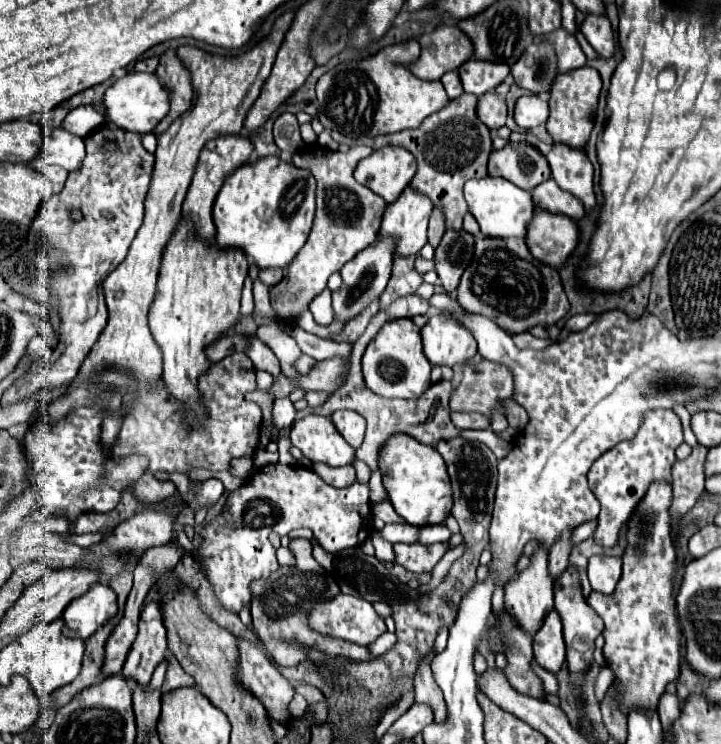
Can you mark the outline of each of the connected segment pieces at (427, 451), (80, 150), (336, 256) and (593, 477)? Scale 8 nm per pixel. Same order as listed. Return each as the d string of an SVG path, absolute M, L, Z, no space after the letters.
M395 435L385 443L379 457L379 467L383 471L383 485L389 493L391 505L409 525L423 527L445 523L453 507L453 489L445 461L435 447L421 445L407 435Z
M51 129L43 145L43 155L47 163L59 165L71 173L73 169L81 169L81 161L85 159L85 141L65 129Z
M355 145L347 153L327 151L323 147L307 147L293 153L291 163L299 169L309 169L317 181L317 189L315 189L317 211L307 243L285 271L283 281L279 281L269 289L271 305L275 307L279 319L283 321L295 319L295 315L307 309L313 297L317 297L325 289L329 275L341 271L341 267L347 261L351 261L359 251L363 251L365 247L373 245L373 241L377 241L381 217L387 203L371 189L367 189L365 185L353 179L353 171L357 163L371 153L373 149L365 145Z
M649 411L645 413L645 421L639 433L631 441L623 441L603 453L593 467L589 469L589 489L601 503L601 513L597 519L597 527L591 535L595 545L599 547L615 547L619 541L621 529L629 523L633 509L645 497L649 485L653 481L669 481L673 483L671 467L677 461L675 449L683 443L683 425L679 415L673 411Z

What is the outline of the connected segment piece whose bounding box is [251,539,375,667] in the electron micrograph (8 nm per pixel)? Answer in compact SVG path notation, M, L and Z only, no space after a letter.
M293 539L291 545L295 547L295 559L297 563L293 567L283 565L275 573L271 573L269 579L255 581L251 585L253 597L251 597L251 617L253 617L253 627L257 637L265 643L269 655L283 667L297 667L301 661L307 657L299 653L293 647L285 647L285 641L295 641L303 643L307 647L321 649L329 655L345 655L355 661L373 661L375 657L369 653L367 647L353 645L351 641L341 641L337 637L325 637L321 633L313 633L309 629L309 613L313 611L315 603L325 603L341 593L337 581L329 571L325 571L311 555L311 543L307 539Z

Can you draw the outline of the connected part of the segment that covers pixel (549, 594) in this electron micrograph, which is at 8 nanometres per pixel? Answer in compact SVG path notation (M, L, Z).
M539 545L535 555L531 557L531 565L523 569L521 575L517 575L515 581L511 581L505 587L505 611L519 623L521 629L525 629L525 633L535 635L543 625L543 615L547 615L551 609L553 609L553 579L547 573L547 553Z

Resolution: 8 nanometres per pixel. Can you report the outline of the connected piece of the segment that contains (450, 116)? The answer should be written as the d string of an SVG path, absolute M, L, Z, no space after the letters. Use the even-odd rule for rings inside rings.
M493 91L485 93L481 99L477 95L463 93L461 97L451 99L449 105L439 113L429 115L419 129L409 129L409 131L405 129L405 133L401 131L385 137L373 137L369 139L369 145L373 149L395 145L413 153L417 159L417 173L409 187L417 189L419 193L427 193L427 197L433 201L433 207L443 211L447 229L461 229L463 217L467 213L467 203L463 199L463 185L471 177L487 175L487 157L493 151L489 129L497 131L499 127L505 125L505 119L507 119L507 105Z

